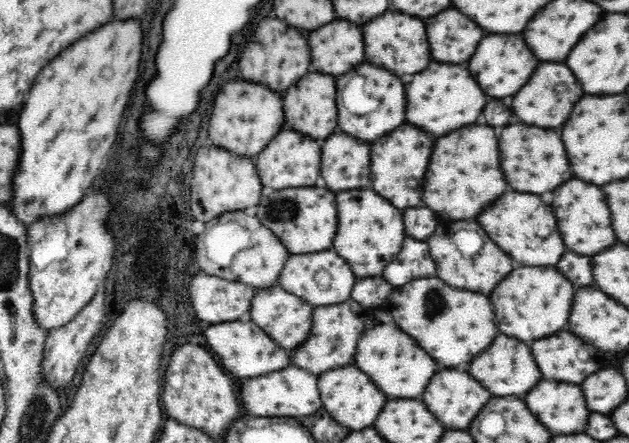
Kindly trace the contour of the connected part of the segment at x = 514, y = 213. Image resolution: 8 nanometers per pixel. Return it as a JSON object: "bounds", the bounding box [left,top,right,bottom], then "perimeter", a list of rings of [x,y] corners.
{"bounds":[480,193,566,265],"perimeter":[[[506,193],[498,205],[490,205],[490,209],[482,213],[480,223],[488,229],[490,237],[494,237],[494,241],[498,241],[498,245],[502,245],[502,249],[522,265],[556,265],[566,253],[552,205],[544,203],[534,193]]]}

